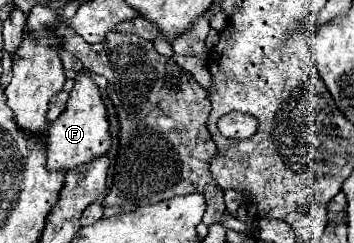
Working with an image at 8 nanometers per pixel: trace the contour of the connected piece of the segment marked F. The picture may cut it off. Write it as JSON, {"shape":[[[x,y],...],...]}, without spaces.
{"shape":[[[81,69],[75,77],[75,87],[69,93],[69,103],[63,115],[49,125],[49,141],[47,141],[47,167],[49,169],[75,169],[83,167],[91,159],[103,155],[111,147],[111,131],[109,131],[109,115],[99,93],[97,83],[89,77],[85,69]]]}

